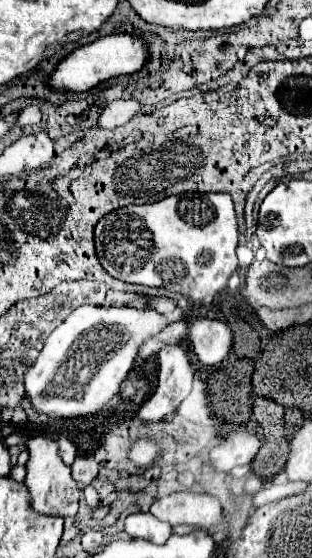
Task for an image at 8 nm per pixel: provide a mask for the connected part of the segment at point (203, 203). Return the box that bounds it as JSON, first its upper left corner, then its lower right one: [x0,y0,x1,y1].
[95,194,239,296]

